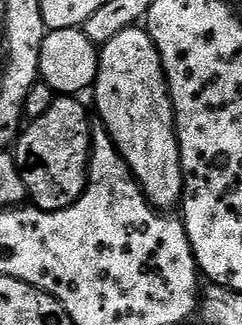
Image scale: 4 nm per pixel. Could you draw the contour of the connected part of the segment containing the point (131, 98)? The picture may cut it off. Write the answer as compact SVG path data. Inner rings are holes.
M143 26L126 27L120 33L113 36L111 41L103 44L98 51L98 66L96 69L96 82L94 84L94 92L96 91L96 111L100 114L100 119L104 122L107 138L111 139L112 144L116 146L121 157L126 161L126 165L132 170L132 175L136 178L140 188L144 191L145 197L153 207L157 209L172 209L172 207L181 202L184 194L184 170L180 167L180 142L176 140L176 124L172 113L172 97L168 93L168 85L164 77L164 66L160 63L160 54L154 45L151 35Z

